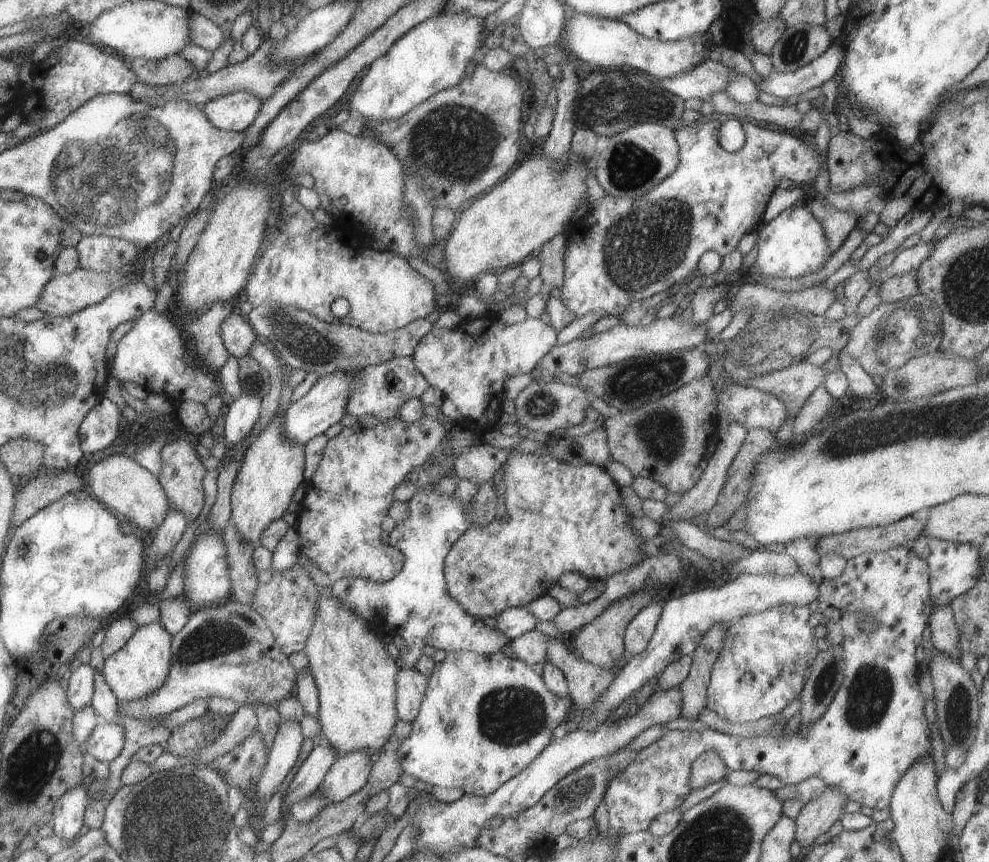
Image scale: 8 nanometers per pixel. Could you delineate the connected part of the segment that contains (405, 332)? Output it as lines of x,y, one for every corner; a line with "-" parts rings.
261,302
252,307
245,317
257,336
263,336
271,342
273,348
279,353
281,362
292,370
299,368
307,373
315,372
318,378
329,372
360,371
361,367
367,365
411,356
417,342
433,328
425,319
415,319
391,332
370,333
346,324
325,323
325,320
301,308
283,306
275,302

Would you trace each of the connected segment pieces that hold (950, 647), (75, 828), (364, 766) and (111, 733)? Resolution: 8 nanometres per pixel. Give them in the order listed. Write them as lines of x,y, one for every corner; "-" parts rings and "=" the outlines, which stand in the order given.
951,605
935,606
929,615
927,624
930,628
930,642
934,653
959,659
962,654
957,648
959,630
952,617
=
86,782
69,788
59,796
52,810
49,824
53,834
61,840
73,840
84,824
85,807
90,803
86,792
=
355,750
336,758
323,777
320,793
330,803
345,800
365,784
374,759
375,755
369,756
365,750
=
99,721
85,742
84,758
105,763
111,762
119,756
124,740
123,727
120,724

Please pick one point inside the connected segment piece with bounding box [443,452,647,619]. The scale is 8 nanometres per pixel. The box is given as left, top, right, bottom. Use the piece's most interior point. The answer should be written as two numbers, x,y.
559,518

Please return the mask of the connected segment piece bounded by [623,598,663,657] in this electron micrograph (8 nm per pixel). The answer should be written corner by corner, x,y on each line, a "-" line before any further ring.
655,598
652,604
646,604
629,621
623,636
623,646
624,652
627,652
630,657
637,656
645,650
659,620
662,605
663,602

